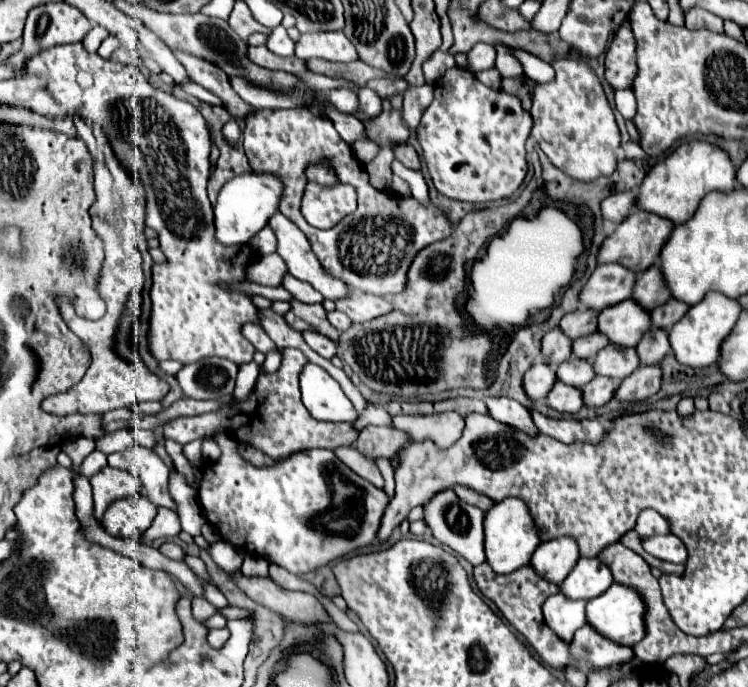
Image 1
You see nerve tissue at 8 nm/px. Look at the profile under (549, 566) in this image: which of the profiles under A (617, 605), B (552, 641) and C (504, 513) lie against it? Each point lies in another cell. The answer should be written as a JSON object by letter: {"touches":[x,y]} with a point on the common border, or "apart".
{"A":"apart","B":{"touches":[543,577]},"C":{"touches":[531,555]}}

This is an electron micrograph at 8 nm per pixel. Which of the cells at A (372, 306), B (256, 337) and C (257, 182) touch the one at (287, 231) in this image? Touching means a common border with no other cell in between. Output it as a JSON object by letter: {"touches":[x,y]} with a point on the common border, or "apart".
{"A":{"touches":[343,297]},"B":"apart","C":{"touches":[271,216]}}

